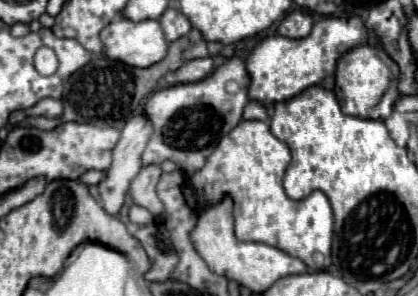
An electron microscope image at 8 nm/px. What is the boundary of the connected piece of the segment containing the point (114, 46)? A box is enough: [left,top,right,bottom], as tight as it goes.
[100,18,168,68]

